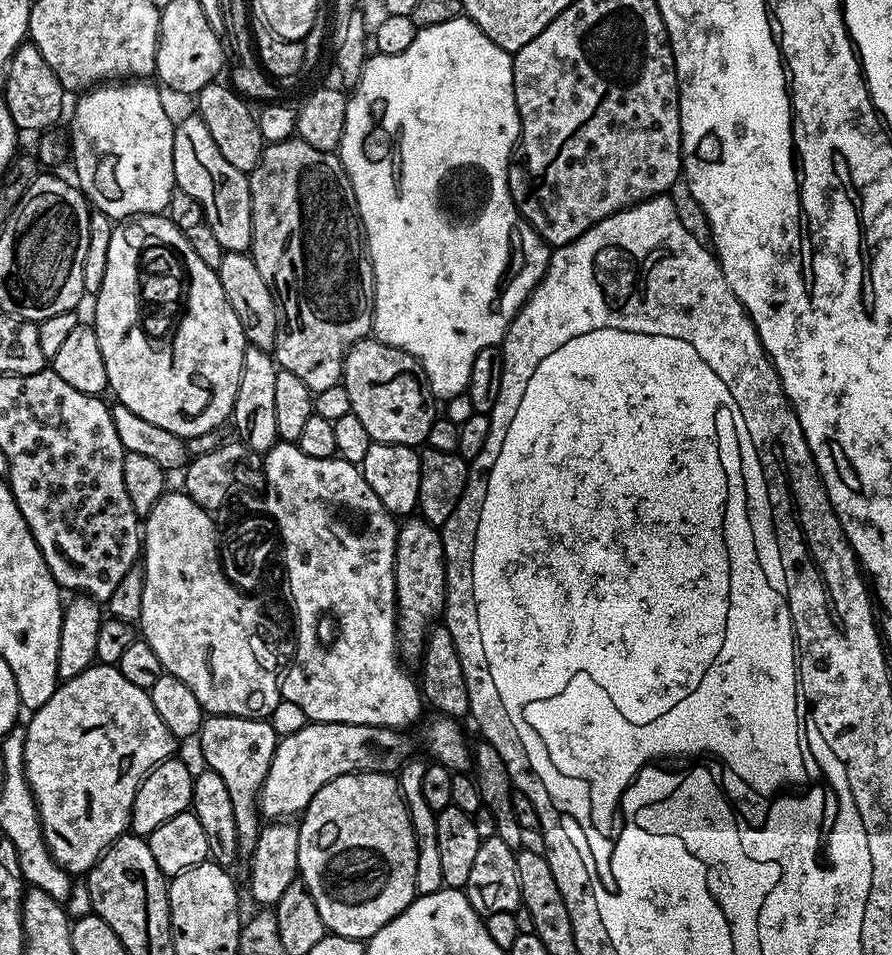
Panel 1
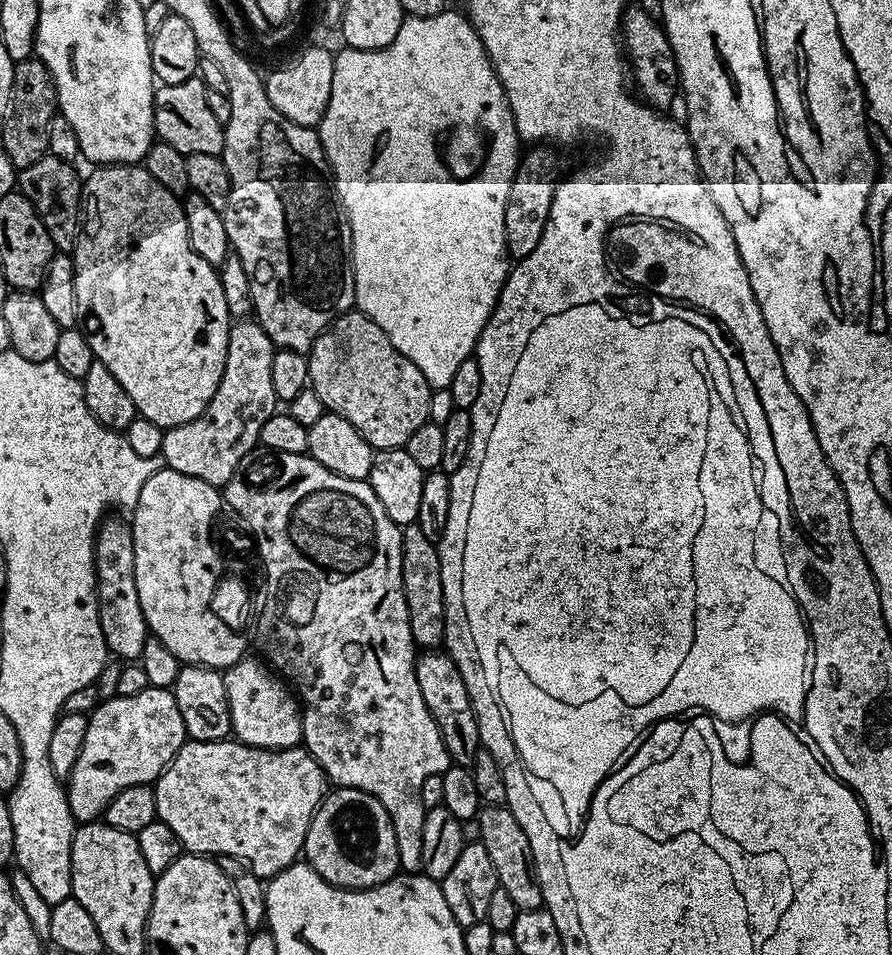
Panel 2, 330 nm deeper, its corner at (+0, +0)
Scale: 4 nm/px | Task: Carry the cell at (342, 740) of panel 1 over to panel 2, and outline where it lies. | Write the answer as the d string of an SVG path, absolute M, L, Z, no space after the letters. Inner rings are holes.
M225 738L222 740L194 740L189 739L178 750L178 754L168 763L164 773L154 782L156 790L156 814L159 820L166 822L174 834L178 834L181 845L192 854L219 854L222 856L232 856L235 860L244 861L250 869L252 875L261 878L271 878L277 876L283 868L288 868L291 864L297 863L298 857L304 851L304 835L308 832L308 827L312 821L312 816L316 813L326 793L330 788L330 781L325 776L322 766L308 753L307 748L297 746L295 748L255 748L249 744L241 744L235 738Z

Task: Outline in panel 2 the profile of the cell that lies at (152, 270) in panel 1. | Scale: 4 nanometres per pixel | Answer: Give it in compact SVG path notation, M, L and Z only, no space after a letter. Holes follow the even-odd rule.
M110 164L93 167L91 171L92 173L86 176L82 184L82 227L80 235L76 238L76 250L71 253L72 261L76 264L79 323L82 325L84 335L88 337L93 357L101 360L106 370L110 370L110 374L114 374L114 378L122 382L122 390L130 394L137 413L165 430L182 426L198 418L198 414L206 410L210 398L214 398L214 390L218 390L218 382L222 378L222 370L226 362L230 317L226 306L226 294L222 294L220 273L214 265L206 262L206 258L194 254L190 246L190 238L186 234L186 218L181 201L172 196L170 190L154 182L154 178L144 167L135 164Z

